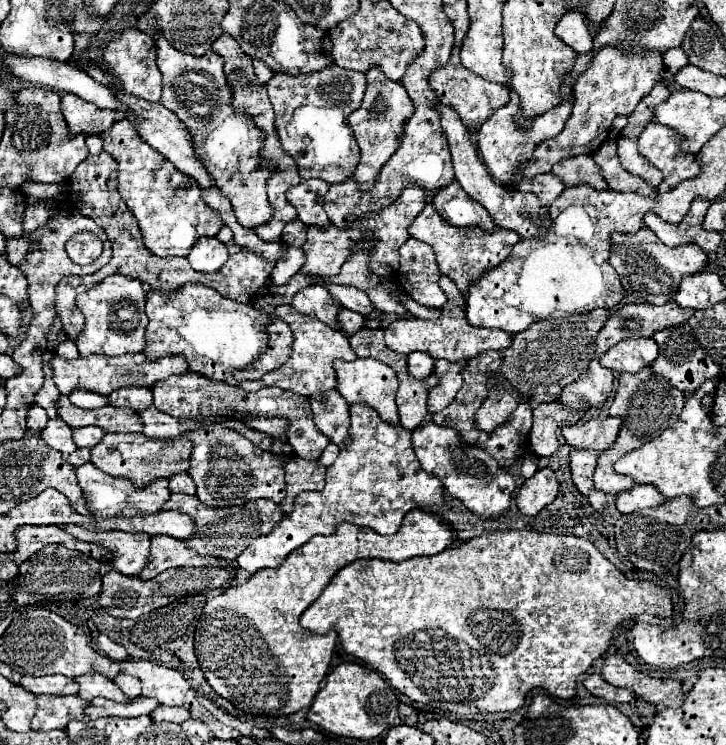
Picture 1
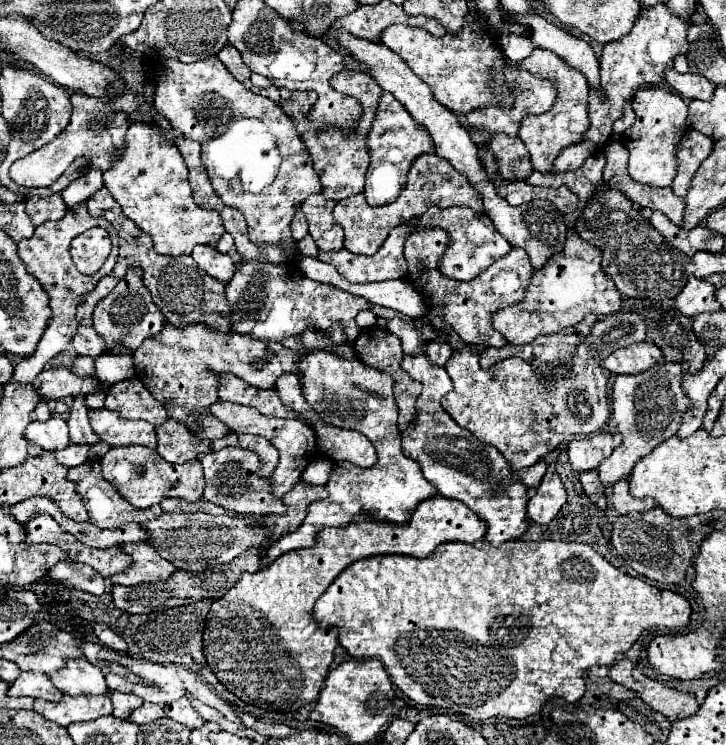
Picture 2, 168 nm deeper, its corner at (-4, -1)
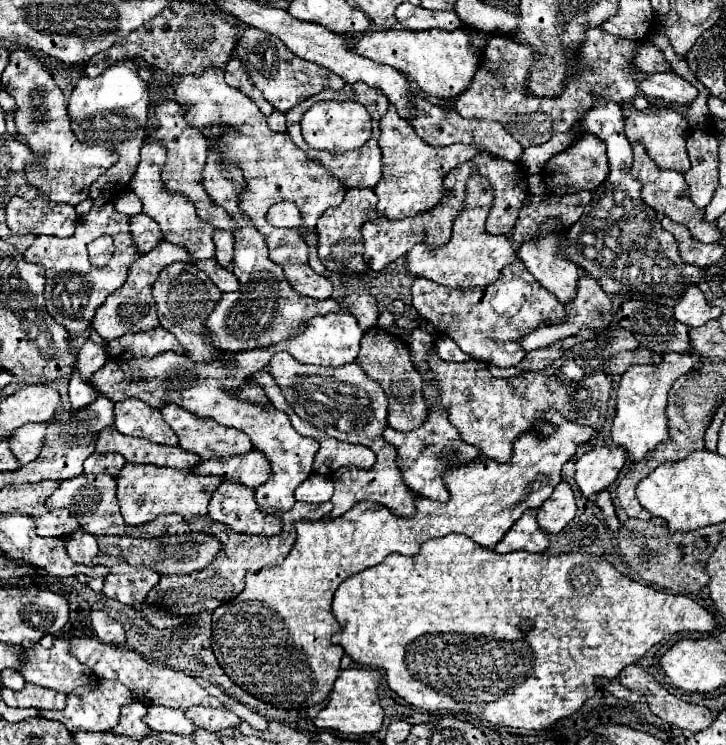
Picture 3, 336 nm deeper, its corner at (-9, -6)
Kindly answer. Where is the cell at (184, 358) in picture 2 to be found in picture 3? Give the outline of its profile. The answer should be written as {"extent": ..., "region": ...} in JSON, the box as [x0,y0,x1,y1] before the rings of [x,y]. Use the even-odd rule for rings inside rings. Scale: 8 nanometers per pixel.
{"extent":[162,405,252,459],"region":[[[164,405],[162,417],[166,419],[166,423],[174,429],[174,433],[180,439],[180,447],[184,451],[196,453],[202,459],[220,459],[220,457],[234,457],[234,455],[246,455],[246,451],[252,451],[252,443],[248,441],[248,435],[238,431],[238,429],[228,429],[222,427],[218,423],[214,423],[212,419],[198,419],[192,413],[188,413],[182,407],[176,405]]]}

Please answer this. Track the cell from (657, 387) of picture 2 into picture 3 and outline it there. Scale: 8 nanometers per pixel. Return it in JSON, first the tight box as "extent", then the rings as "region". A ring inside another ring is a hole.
{"extent":[611,353,698,461],"region":[[[664,353],[660,365],[632,365],[620,381],[618,387],[618,407],[611,428],[611,438],[616,445],[626,447],[632,461],[640,461],[648,451],[658,443],[668,439],[668,419],[666,419],[666,401],[672,383],[688,373],[698,361],[694,353]]]}

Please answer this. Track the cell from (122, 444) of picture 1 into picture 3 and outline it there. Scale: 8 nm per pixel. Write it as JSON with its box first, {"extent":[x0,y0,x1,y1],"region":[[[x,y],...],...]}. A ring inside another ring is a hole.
{"extent":[118,463,220,525],"region":[[[126,463],[118,477],[118,503],[122,517],[128,525],[144,525],[166,513],[176,513],[188,519],[194,515],[206,515],[206,507],[212,499],[212,493],[220,483],[220,477],[202,477],[190,471]]]}

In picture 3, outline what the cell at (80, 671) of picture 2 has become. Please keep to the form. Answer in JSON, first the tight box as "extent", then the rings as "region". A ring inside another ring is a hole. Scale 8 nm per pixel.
{"extent":[20,639,96,693],"region":[[[54,639],[50,649],[44,649],[40,643],[24,647],[24,655],[28,655],[28,663],[20,669],[24,681],[64,693],[96,681],[92,671],[68,653],[68,645],[66,639]]]}

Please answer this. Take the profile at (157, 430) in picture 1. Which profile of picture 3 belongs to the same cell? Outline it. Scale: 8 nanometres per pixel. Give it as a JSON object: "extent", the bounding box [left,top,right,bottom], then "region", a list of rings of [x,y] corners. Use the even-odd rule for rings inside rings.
{"extent":[192,451,270,489],"region":[[[250,451],[240,457],[224,457],[224,459],[210,459],[202,461],[200,465],[192,467],[196,475],[220,475],[224,479],[236,479],[236,483],[244,483],[246,487],[256,489],[258,485],[266,483],[270,477],[270,463],[264,459],[260,451]]]}

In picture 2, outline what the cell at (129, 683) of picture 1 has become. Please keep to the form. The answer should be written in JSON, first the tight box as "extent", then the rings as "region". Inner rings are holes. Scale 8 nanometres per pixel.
{"extent":[111,690,143,720],"region":[[[113,690],[111,692],[111,700],[113,700],[113,716],[125,720],[129,716],[131,710],[139,708],[143,704],[143,700],[135,694],[129,694],[129,692],[119,692],[119,690]]]}

